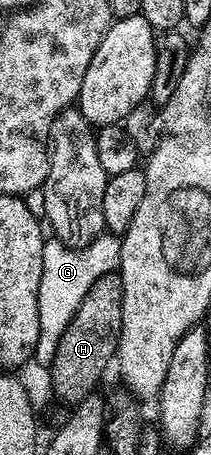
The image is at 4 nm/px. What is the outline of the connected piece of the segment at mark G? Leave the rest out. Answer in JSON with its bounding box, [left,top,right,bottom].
[34,234,122,366]

